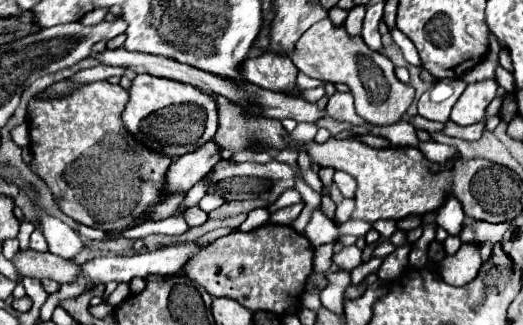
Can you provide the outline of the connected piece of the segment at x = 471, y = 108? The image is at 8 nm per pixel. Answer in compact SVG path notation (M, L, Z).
M484 80L476 84L468 84L464 94L458 98L458 102L452 108L450 120L458 126L470 126L486 116L486 108L496 96L498 84L496 80Z

